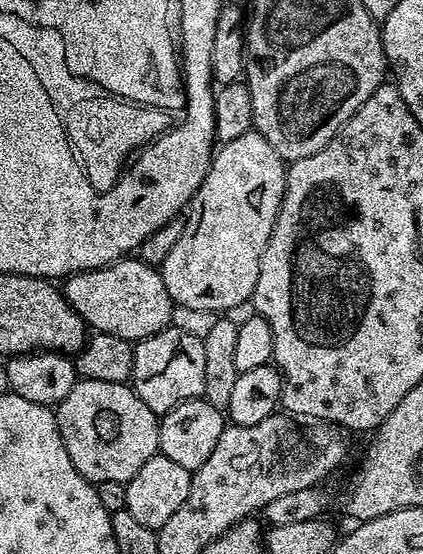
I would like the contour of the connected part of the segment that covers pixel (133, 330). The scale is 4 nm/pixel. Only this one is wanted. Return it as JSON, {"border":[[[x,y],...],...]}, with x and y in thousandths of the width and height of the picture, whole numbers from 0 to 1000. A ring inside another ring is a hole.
{"border":[[[300,464],[310,466],[265,471],[234,487],[173,495],[147,511],[144,522],[158,547],[196,569],[217,597],[286,606],[317,621],[407,587],[409,547],[383,493],[369,482],[331,473],[326,464]]]}

